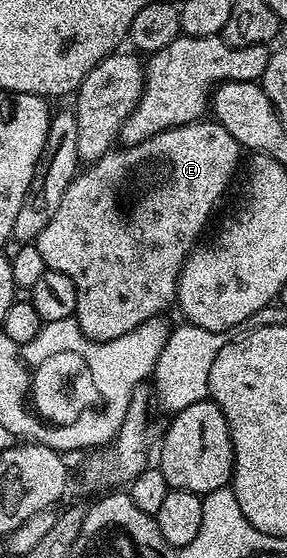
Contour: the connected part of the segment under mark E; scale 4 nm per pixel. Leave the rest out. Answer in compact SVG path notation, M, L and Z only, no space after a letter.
M199 120L189 122L183 126L177 126L171 130L161 130L159 134L148 136L131 146L123 145L122 150L111 148L102 159L89 163L76 177L72 184L68 184L68 192L64 192L64 200L60 200L60 208L52 215L52 221L46 225L44 232L40 232L37 240L37 248L40 256L44 256L46 269L64 272L72 284L76 284L76 308L74 318L78 327L86 333L93 342L111 342L116 336L124 336L135 330L140 324L148 320L165 315L169 306L175 305L178 297L178 277L182 271L184 260L195 246L199 245L202 229L218 202L218 197L230 186L234 173L238 170L238 154L240 147L238 141L232 136L232 132L224 129L219 122L213 120Z

